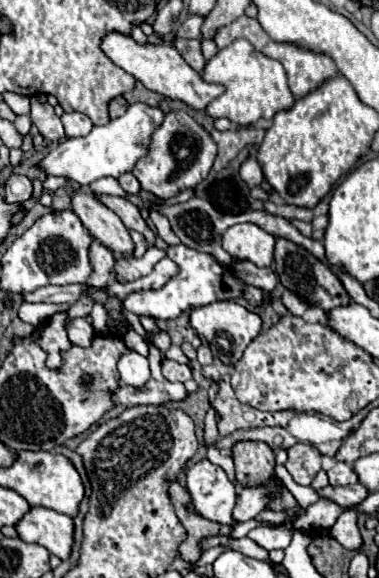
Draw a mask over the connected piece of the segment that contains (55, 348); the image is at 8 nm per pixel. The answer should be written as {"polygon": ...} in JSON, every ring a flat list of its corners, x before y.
{"polygon":[[58,311,58,313,50,315,44,323,34,327,34,331,30,333,34,343,40,345,48,353,46,367,50,367,50,369,60,369,60,365,62,365,60,353,68,351,72,347,68,335,66,335,68,321,70,321,70,315,66,311]]}

